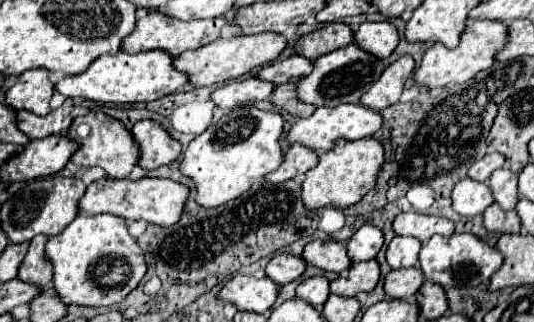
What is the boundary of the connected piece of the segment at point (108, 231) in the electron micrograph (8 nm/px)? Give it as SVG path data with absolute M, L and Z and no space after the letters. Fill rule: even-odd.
M77 214L71 224L65 226L65 230L53 238L49 238L45 246L47 258L53 262L53 284L63 302L67 304L85 304L85 306L111 306L121 302L145 276L147 264L143 260L143 250L139 248L137 240L129 234L127 224L121 216L113 214L99 214L99 216L89 216L89 214ZM113 264L123 264L129 268L129 274L105 274L105 266L111 268Z

